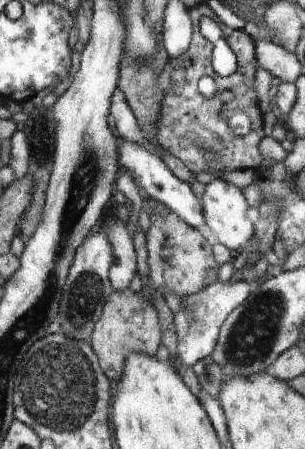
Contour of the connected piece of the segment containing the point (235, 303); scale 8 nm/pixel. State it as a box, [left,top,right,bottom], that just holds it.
[174,280,250,368]

